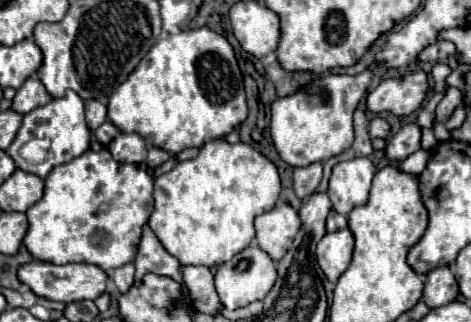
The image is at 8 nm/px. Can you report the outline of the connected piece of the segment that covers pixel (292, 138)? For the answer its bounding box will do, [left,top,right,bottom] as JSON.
[271,69,371,167]

